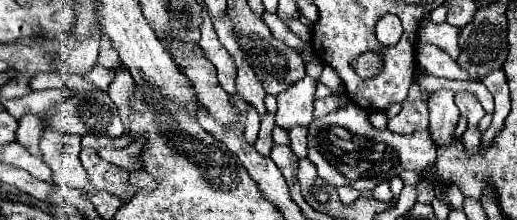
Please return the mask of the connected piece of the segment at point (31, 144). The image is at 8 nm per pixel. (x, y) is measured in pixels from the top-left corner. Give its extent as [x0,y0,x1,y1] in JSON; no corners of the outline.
[17,114,43,154]

